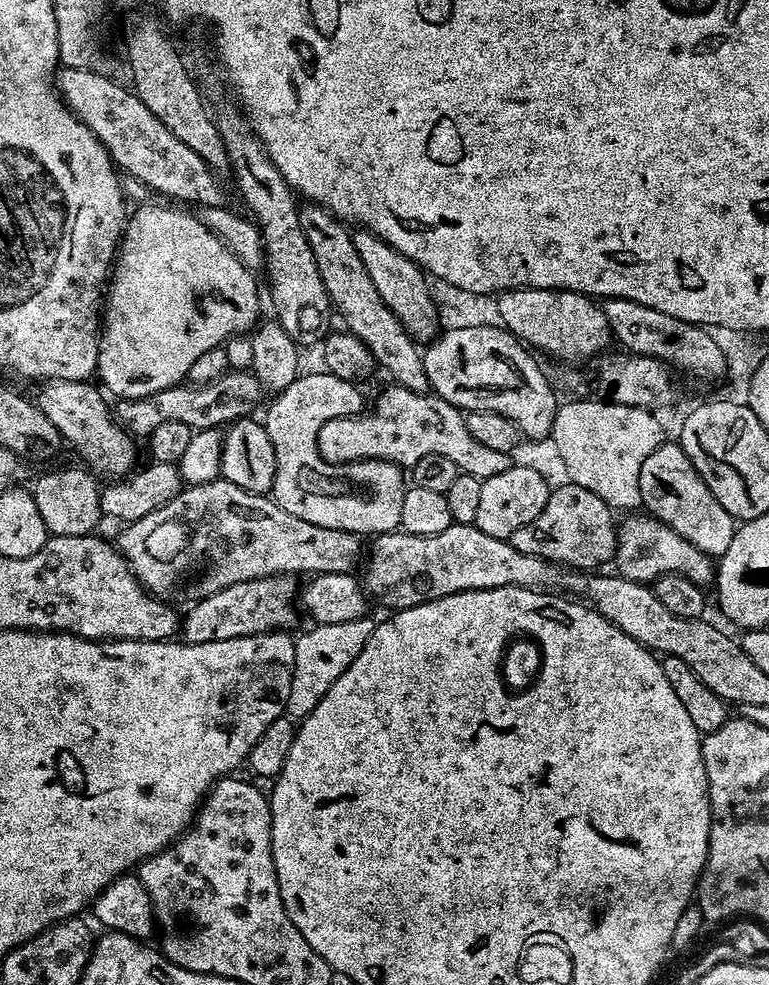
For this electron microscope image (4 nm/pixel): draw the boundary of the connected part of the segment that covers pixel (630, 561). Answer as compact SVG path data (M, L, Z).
M632 514L625 524L619 525L616 533L616 555L614 557L615 571L628 580L651 582L659 576L671 572L684 576L690 582L701 586L708 586L714 580L714 560L706 555L698 546L686 542L686 538L679 536L670 526L666 526L655 516Z

